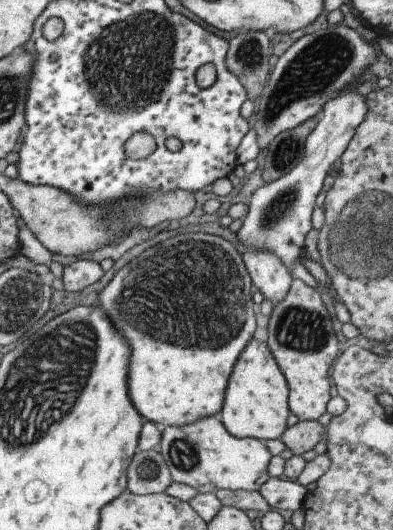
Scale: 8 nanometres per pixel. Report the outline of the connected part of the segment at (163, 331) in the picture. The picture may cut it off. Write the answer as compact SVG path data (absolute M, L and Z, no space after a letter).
M185 233L142 251L122 266L97 294L102 310L108 312L132 346L128 394L144 420L160 427L186 426L204 416L218 415L234 362L256 330L250 284L242 257L230 242L207 233Z

